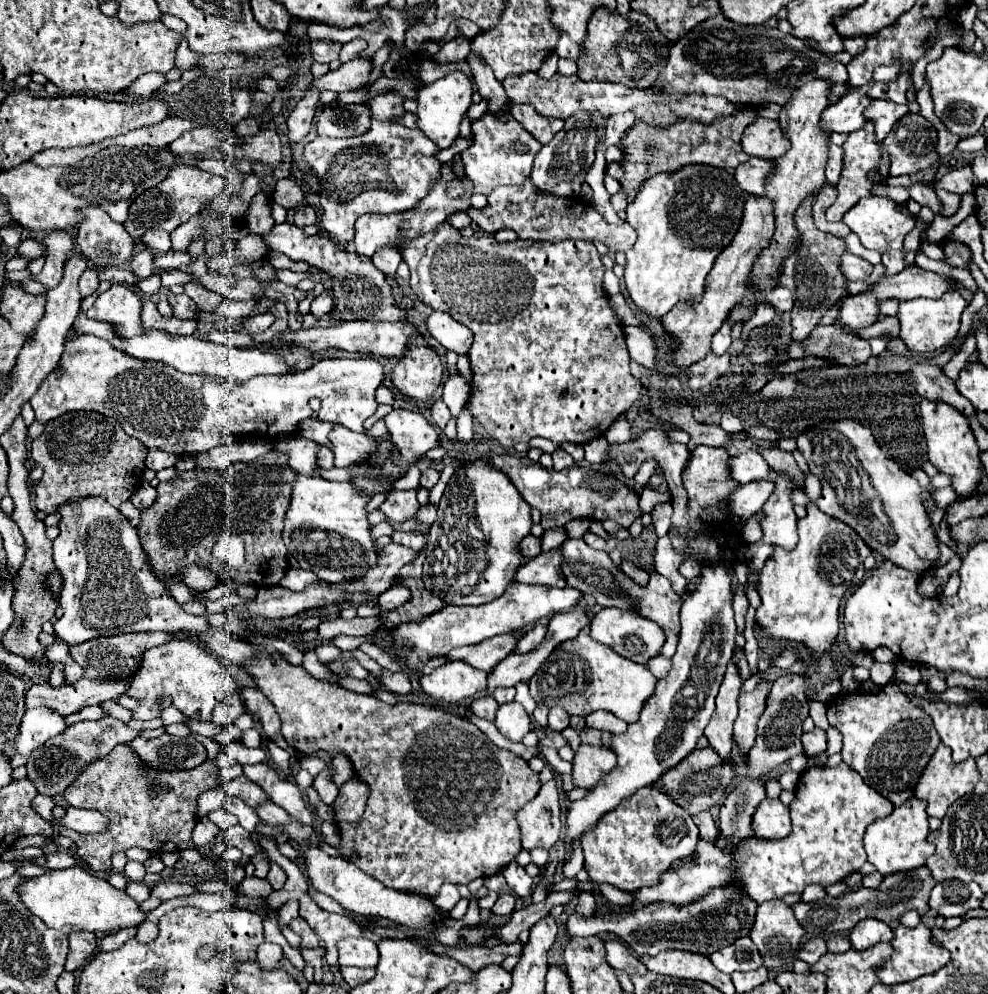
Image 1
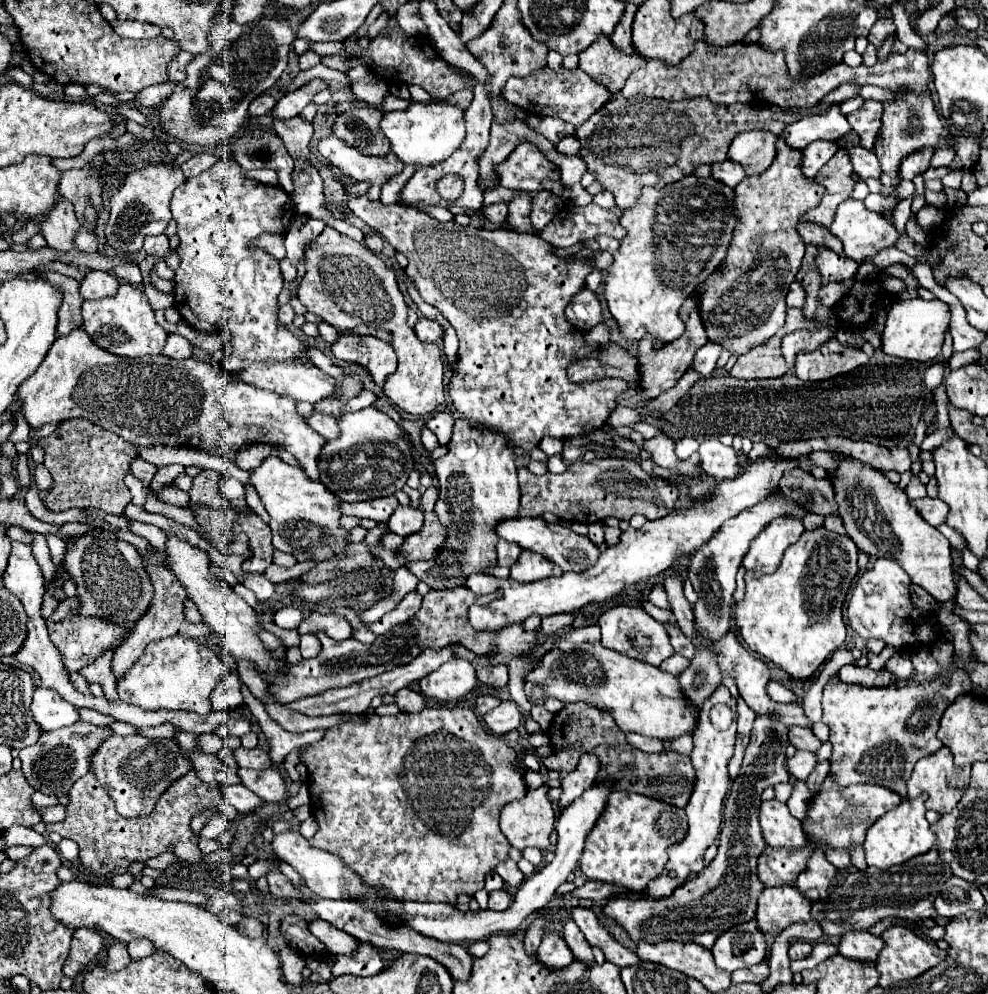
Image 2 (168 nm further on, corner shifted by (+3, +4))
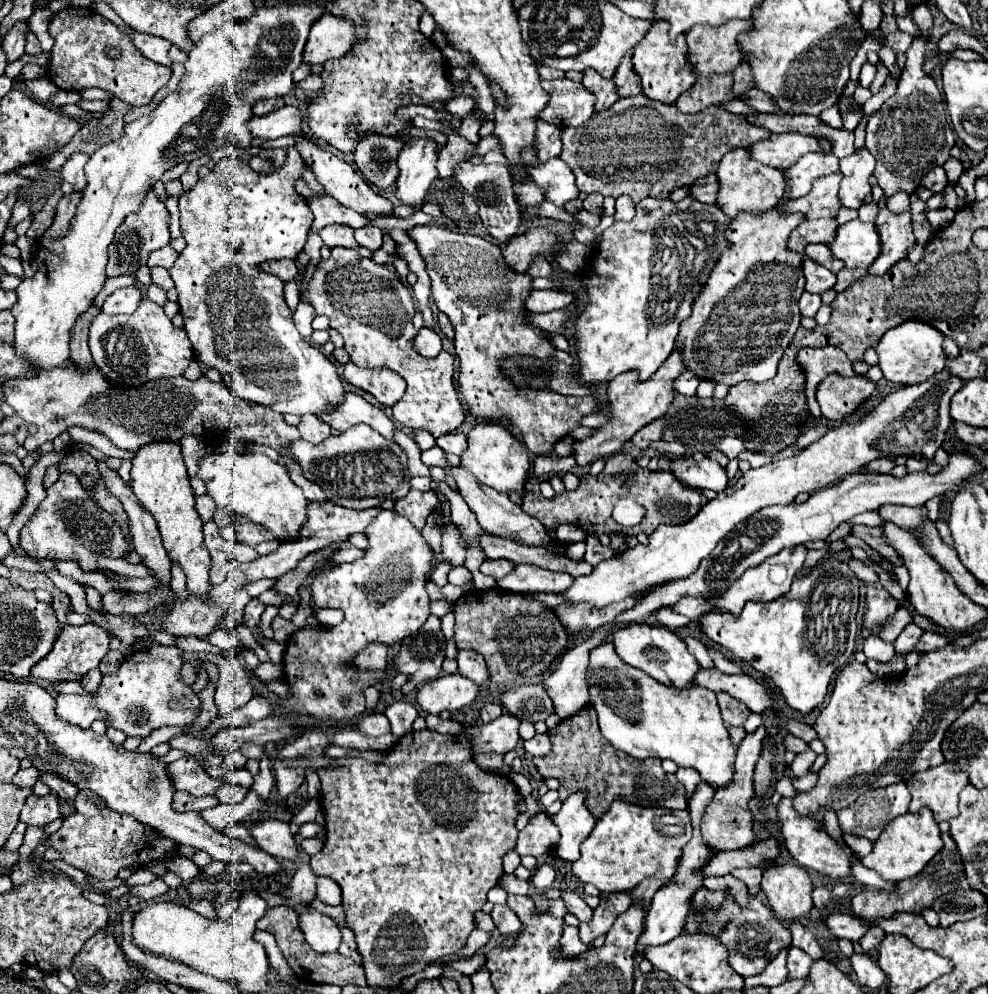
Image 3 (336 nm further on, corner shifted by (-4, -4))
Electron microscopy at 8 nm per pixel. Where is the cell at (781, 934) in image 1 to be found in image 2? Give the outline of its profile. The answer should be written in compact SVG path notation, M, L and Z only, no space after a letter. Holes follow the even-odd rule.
M768 887L762 891L756 909L758 929L776 937L790 923L808 923L810 921L810 901L794 887Z

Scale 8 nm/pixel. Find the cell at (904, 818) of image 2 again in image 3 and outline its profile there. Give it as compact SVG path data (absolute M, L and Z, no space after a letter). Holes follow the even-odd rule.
M921 807L919 813L905 813L901 817L895 817L887 829L879 835L879 839L873 843L873 851L861 859L861 863L867 869L877 871L883 879L889 881L903 881L907 877L915 877L921 873L921 869L939 853L943 847L941 833L937 823L933 821L933 813L929 807Z

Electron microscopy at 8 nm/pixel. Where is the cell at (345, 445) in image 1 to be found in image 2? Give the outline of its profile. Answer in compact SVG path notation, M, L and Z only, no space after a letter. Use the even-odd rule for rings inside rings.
M314 413L310 419L306 419L306 423L314 431L318 431L326 441L334 441L334 437L338 437L338 421L332 415Z

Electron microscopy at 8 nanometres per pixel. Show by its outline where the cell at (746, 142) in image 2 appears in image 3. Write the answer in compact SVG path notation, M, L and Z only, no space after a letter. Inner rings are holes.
M733 149L731 153L727 153L717 169L717 179L719 179L719 191L717 191L717 201L715 205L729 217L735 219L737 213L753 213L753 215L761 215L767 209L773 209L781 197L783 197L783 189L785 189L785 179L781 175L779 169L773 169L769 165L761 165L759 161L749 157L747 149Z

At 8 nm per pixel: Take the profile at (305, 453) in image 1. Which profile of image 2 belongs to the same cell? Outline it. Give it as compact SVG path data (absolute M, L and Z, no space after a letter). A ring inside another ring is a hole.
M256 443L256 445L248 445L246 449L242 449L236 455L236 463L240 469L256 469L256 465L260 465L266 457L278 457L284 449L276 447L276 445L266 445L266 443Z

